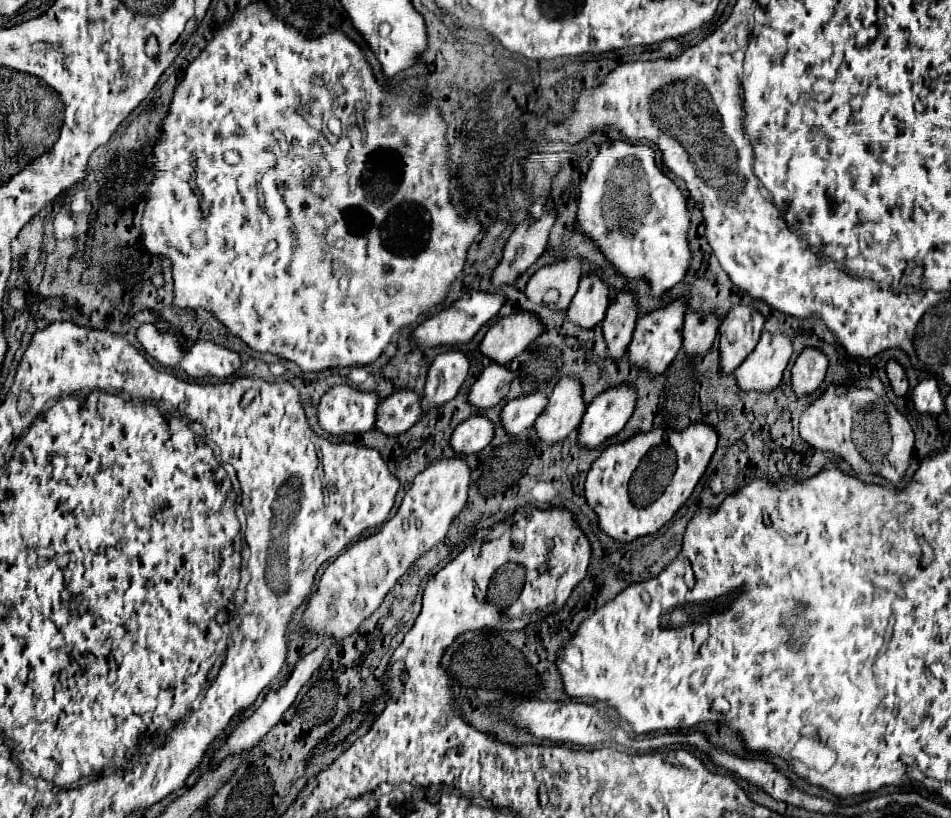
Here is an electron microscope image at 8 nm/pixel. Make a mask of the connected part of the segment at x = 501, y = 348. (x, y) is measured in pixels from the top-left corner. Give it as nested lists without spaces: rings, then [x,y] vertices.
[[[513,313],[497,321],[483,337],[479,351],[483,357],[497,365],[511,363],[521,351],[525,351],[537,335],[541,335],[543,327],[531,313]]]

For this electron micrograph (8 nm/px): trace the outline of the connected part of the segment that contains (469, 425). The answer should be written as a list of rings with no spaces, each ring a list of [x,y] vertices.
[[[475,415],[461,423],[449,441],[449,447],[455,455],[475,455],[493,439],[493,421],[483,415]]]

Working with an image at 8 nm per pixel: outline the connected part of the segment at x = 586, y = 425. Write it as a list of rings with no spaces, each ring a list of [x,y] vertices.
[[[619,385],[597,395],[587,407],[579,425],[579,449],[595,449],[605,439],[615,437],[635,407],[635,389]]]

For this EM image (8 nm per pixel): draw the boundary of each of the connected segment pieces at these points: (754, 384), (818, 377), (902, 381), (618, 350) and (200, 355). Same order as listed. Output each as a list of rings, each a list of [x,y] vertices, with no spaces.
[[[763,333],[753,353],[733,373],[741,393],[771,393],[783,377],[791,357],[791,337]]]
[[[805,349],[791,369],[791,389],[797,399],[813,395],[825,379],[827,357],[815,349]]]
[[[889,361],[887,367],[885,367],[885,371],[887,371],[887,379],[889,379],[889,385],[891,385],[893,393],[897,397],[903,397],[907,393],[909,385],[907,385],[907,379],[905,379],[905,373],[903,373],[901,365],[897,365],[895,361]]]
[[[623,291],[617,297],[617,301],[613,305],[609,305],[607,315],[601,321],[603,339],[607,343],[607,359],[611,359],[615,363],[621,361],[625,347],[631,341],[635,319],[637,319],[637,311],[635,311],[633,297],[627,291]]]
[[[193,341],[191,349],[183,355],[183,369],[193,379],[207,379],[207,377],[231,377],[239,369],[239,355],[225,347],[213,345],[209,341]]]

